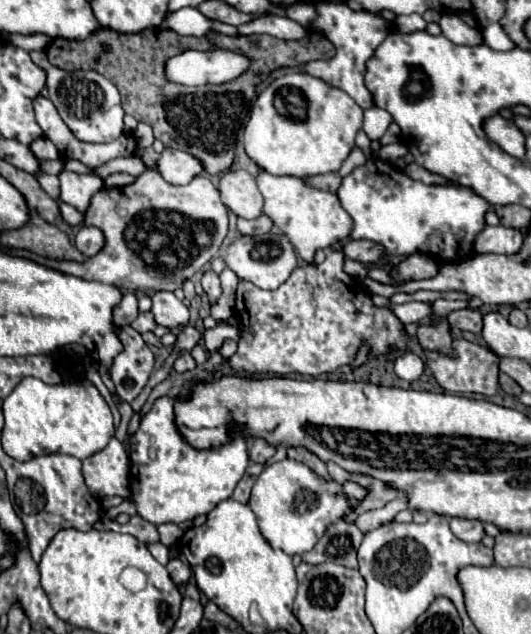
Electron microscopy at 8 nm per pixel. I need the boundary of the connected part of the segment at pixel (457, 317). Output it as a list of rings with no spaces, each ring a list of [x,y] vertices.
[[[459,309],[459,311],[451,311],[447,315],[447,321],[451,327],[457,327],[461,331],[471,331],[475,335],[481,333],[483,329],[483,315],[477,309]]]

